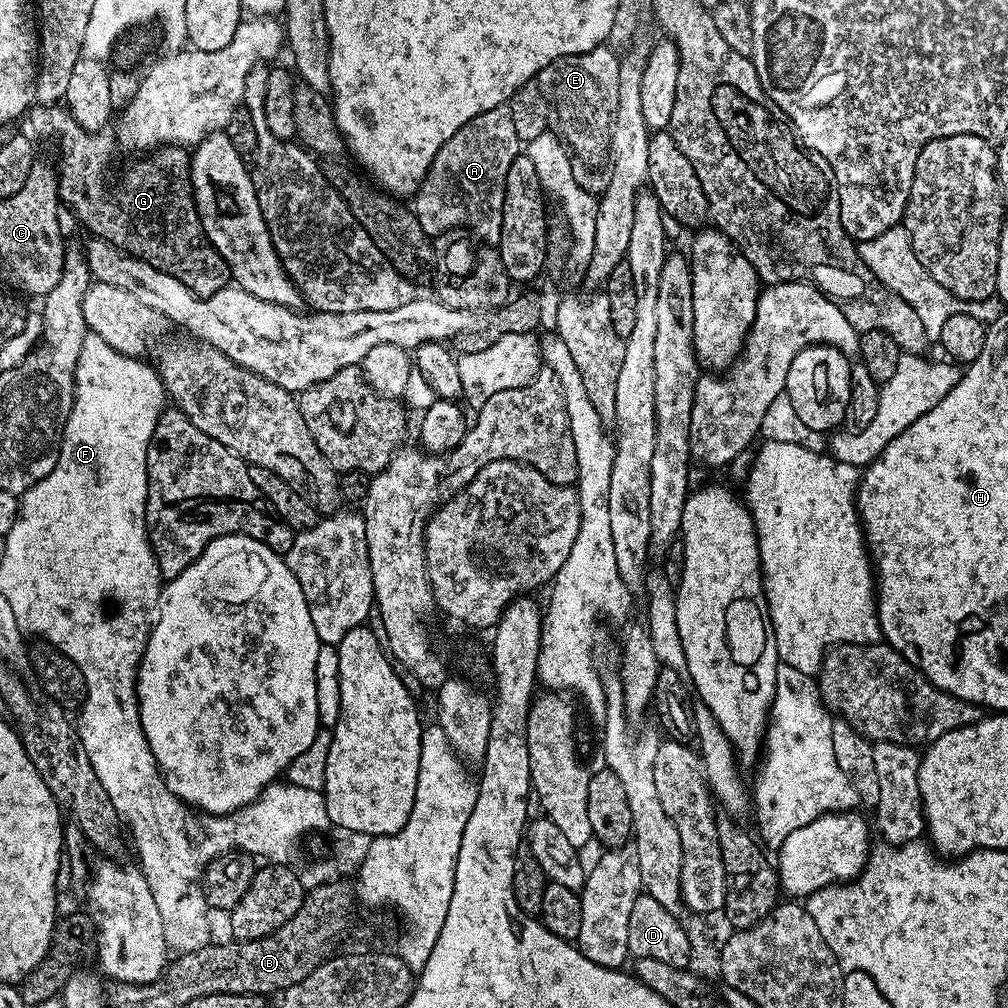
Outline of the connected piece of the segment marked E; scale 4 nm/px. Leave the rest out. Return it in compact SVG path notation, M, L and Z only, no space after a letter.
M600 45L580 55L555 59L536 77L547 104L549 131L561 139L572 158L578 186L593 194L602 194L609 184L614 113L618 108L621 59L607 45Z

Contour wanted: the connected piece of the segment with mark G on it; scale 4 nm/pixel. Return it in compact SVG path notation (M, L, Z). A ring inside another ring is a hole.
M60 104L47 105L42 109L42 121L50 122L50 130L58 142L59 156L56 169L60 201L67 207L69 204L77 218L92 232L91 235L107 240L131 256L150 262L150 266L178 278L182 286L186 286L199 296L209 296L229 287L228 264L202 230L196 200L192 196L191 155L183 147L163 145L151 151L145 155L148 157L136 161L123 172L120 181L113 186L112 193L106 197L103 184L104 163L111 156L112 148L115 149L113 137L105 133L82 130L67 107Z

